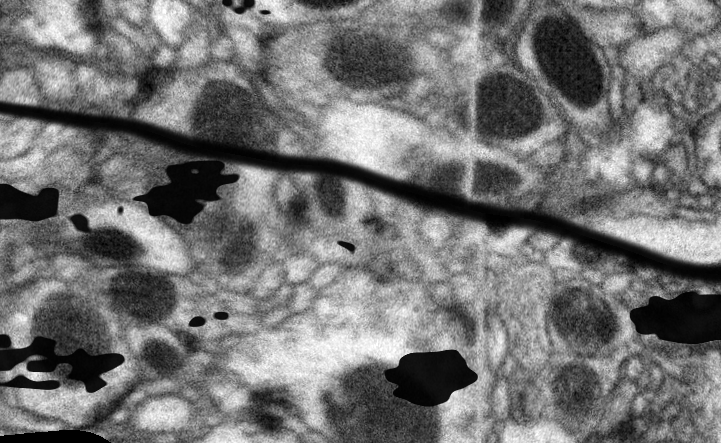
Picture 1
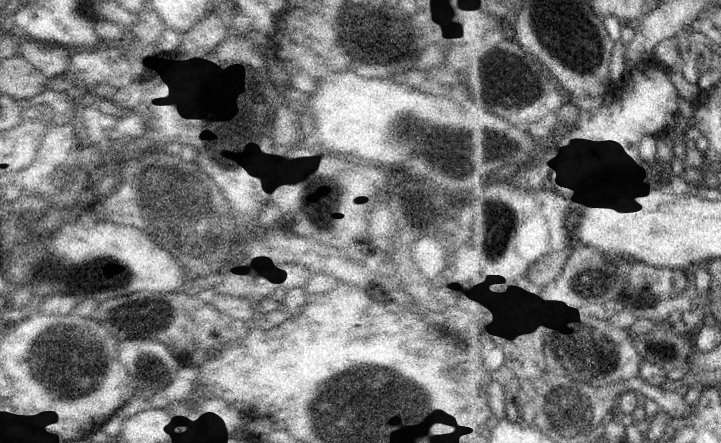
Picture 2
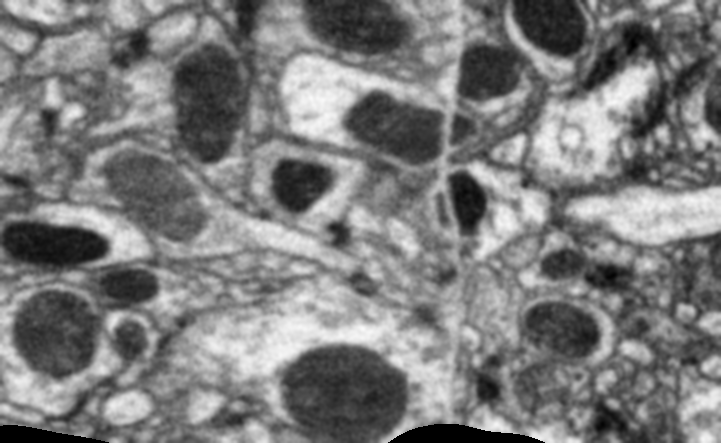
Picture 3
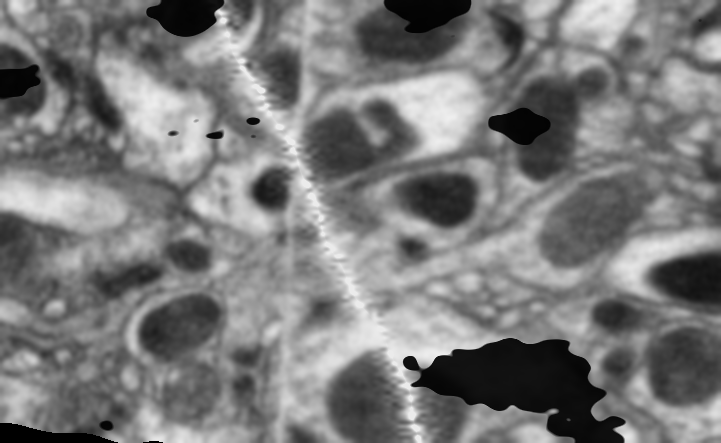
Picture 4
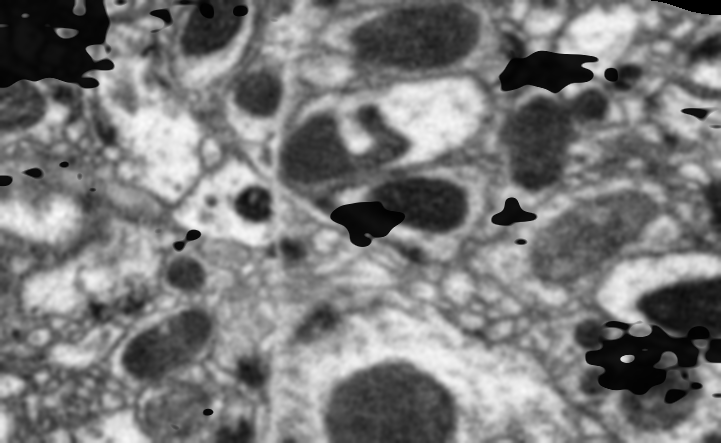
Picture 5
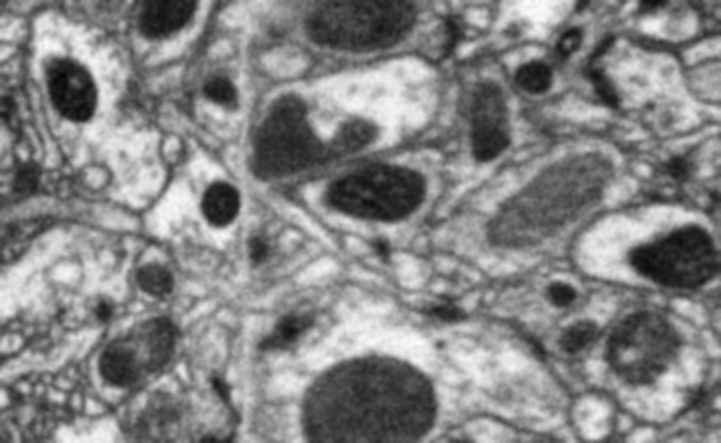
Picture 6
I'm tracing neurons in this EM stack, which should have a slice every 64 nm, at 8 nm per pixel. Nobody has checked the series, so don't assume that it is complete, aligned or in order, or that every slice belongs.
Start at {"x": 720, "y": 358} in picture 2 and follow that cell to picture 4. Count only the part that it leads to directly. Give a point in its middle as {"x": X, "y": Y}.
{"x": 6, "y": 310}

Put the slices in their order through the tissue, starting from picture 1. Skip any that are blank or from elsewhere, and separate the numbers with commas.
1, 2, 3, 4, 5, 6

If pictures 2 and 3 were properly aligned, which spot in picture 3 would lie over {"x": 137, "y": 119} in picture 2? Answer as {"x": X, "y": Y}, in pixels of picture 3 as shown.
{"x": 111, "y": 108}

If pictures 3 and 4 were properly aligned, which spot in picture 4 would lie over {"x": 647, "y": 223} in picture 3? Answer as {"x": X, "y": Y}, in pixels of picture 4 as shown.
{"x": 98, "y": 212}

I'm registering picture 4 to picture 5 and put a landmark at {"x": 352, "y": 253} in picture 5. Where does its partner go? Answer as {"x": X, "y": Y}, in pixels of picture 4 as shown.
{"x": 363, "y": 256}

